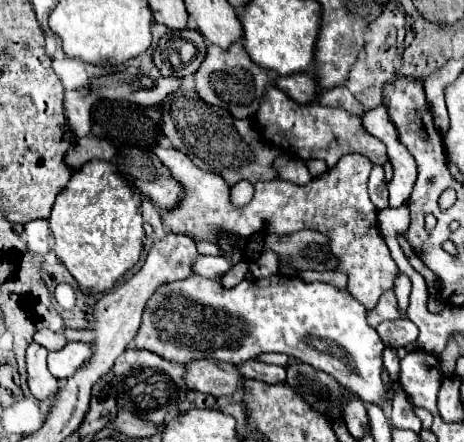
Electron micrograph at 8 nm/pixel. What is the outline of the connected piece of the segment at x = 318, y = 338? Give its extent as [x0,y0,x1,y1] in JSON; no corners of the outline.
[134,275,388,407]

